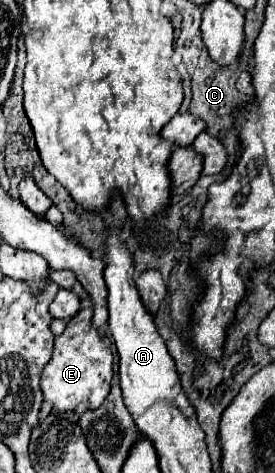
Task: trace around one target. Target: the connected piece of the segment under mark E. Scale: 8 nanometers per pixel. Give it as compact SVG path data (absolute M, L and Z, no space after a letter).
M81 309L65 327L61 335L55 337L55 349L51 361L45 365L41 375L43 401L53 407L53 411L75 411L77 405L85 403L87 409L97 409L111 387L111 341L101 337L97 329L91 327L93 309Z

